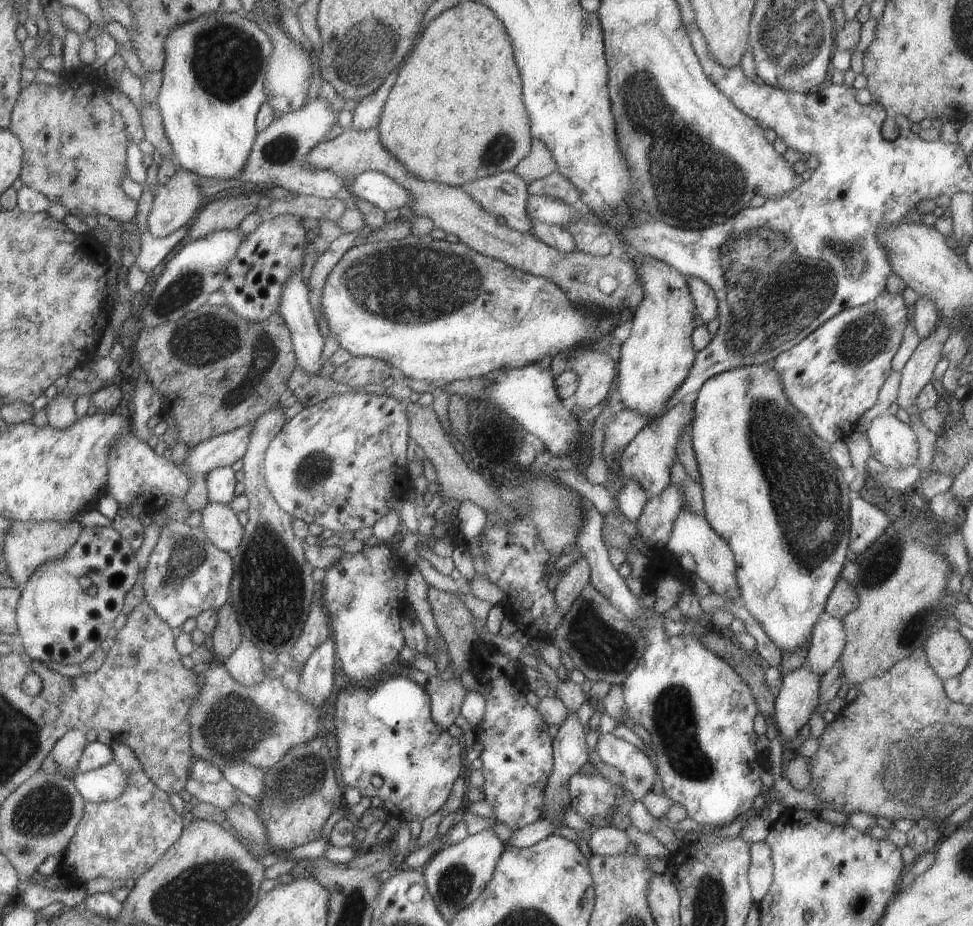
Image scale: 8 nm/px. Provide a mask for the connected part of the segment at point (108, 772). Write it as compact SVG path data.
M114 761L86 774L74 772L71 777L85 802L91 803L112 802L128 786L128 774Z

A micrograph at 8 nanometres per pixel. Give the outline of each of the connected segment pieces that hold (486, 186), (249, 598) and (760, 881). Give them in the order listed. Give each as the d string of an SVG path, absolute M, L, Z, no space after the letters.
M514 171L482 177L464 186L470 198L496 218L502 216L507 225L522 234L532 234L526 210L529 192L527 182Z
M282 402L276 404L274 408L266 410L262 416L254 421L254 428L250 432L250 442L246 454L243 456L243 483L245 486L246 496L250 500L250 506L246 513L248 522L244 526L244 536L240 546L233 552L233 569L232 580L228 596L232 603L232 608L236 610L238 622L242 628L244 640L252 642L261 652L280 654L280 652L290 652L292 647L298 642L298 638L303 631L303 625L308 618L309 608L314 598L315 590L318 584L314 582L312 572L314 569L310 566L305 557L305 546L303 540L294 536L292 530L293 516L284 512L276 499L272 496L268 488L265 474L265 454L270 442L282 427L286 424Z
M753 842L749 845L751 854L749 883L754 903L757 905L768 894L772 886L774 862L768 842Z

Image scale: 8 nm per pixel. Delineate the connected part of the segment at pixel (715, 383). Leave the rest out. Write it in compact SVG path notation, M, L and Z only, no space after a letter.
M771 363L738 367L709 378L695 394L694 408L692 408L692 424L690 426L696 462L700 469L700 482L703 488L705 517L710 526L730 545L736 561L736 576L740 588L740 605L744 606L762 626L768 638L781 652L796 652L811 640L814 625L825 617L825 606L830 592L841 578L841 572L846 561L849 560L849 544L851 534L851 518L849 508L851 504L850 489L842 469L834 463L826 444L816 432L804 414L800 414L794 405L790 404L784 392L778 370Z

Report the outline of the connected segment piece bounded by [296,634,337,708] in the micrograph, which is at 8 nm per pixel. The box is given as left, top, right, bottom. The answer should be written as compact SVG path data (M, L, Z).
M333 635L316 648L300 672L300 684L296 692L306 698L312 706L322 708L334 690L334 666L337 654Z

